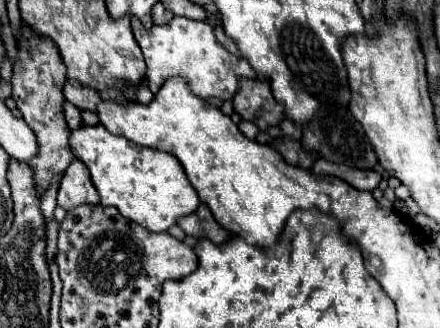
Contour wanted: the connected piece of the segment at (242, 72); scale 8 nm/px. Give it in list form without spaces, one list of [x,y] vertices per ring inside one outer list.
[[[175,16],[165,26],[153,26],[151,30],[145,30],[139,26],[139,20],[131,20],[135,40],[139,42],[145,62],[147,62],[147,80],[149,90],[155,94],[161,84],[171,76],[185,76],[191,80],[193,94],[201,98],[221,98],[231,100],[239,88],[239,78],[255,78],[253,68],[247,60],[227,52],[213,34],[213,28],[207,22],[195,22],[189,18]]]

